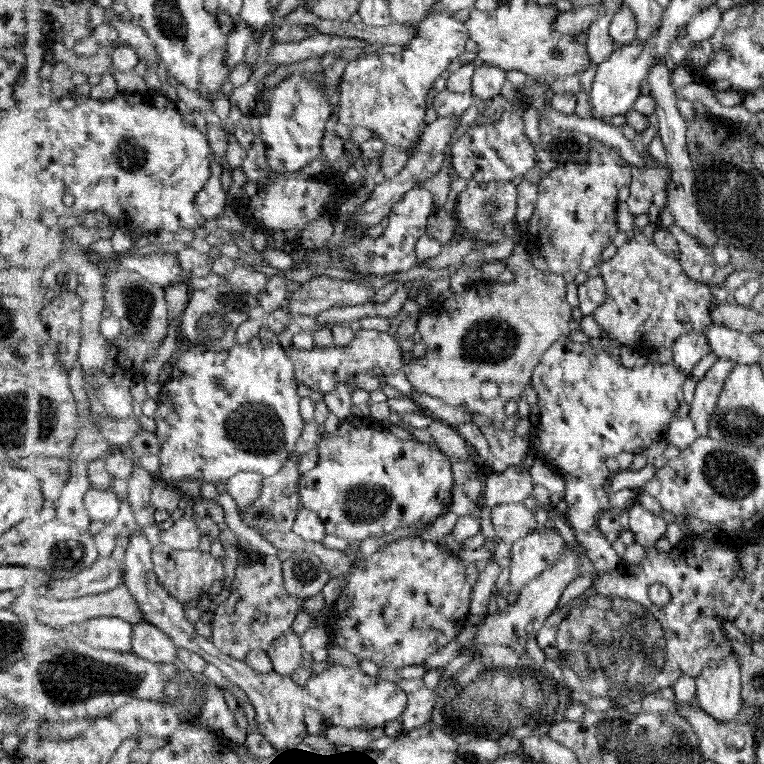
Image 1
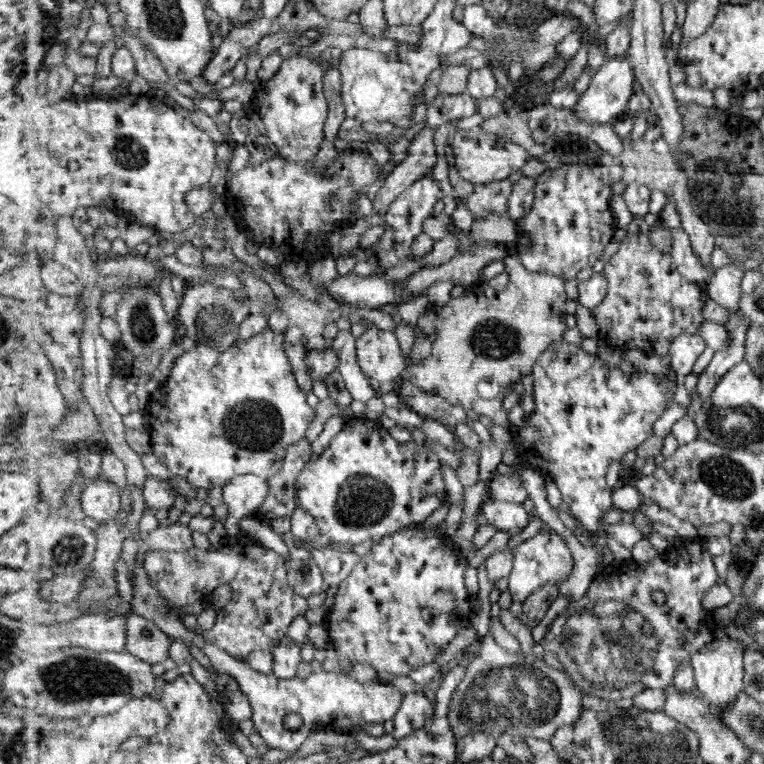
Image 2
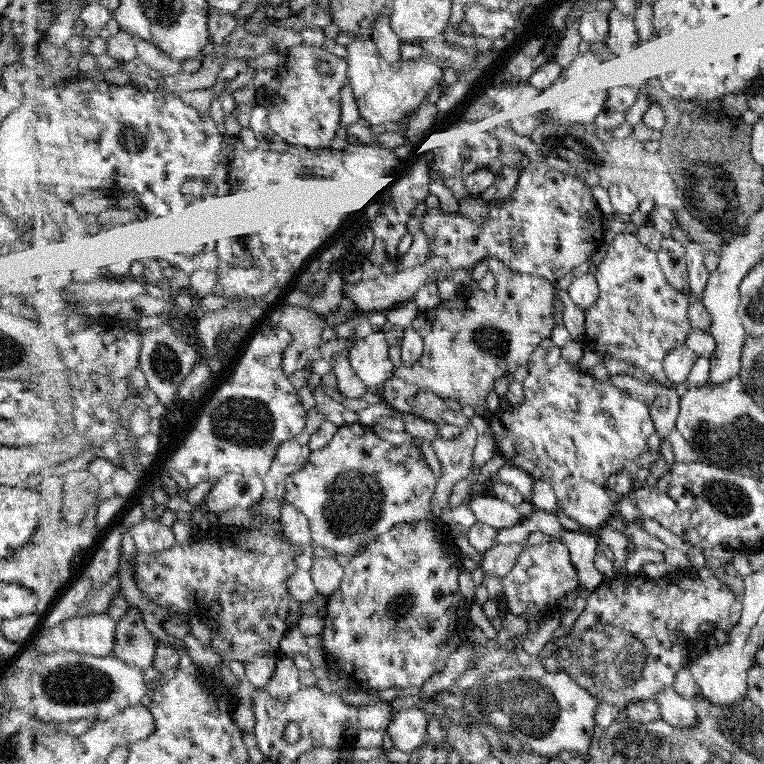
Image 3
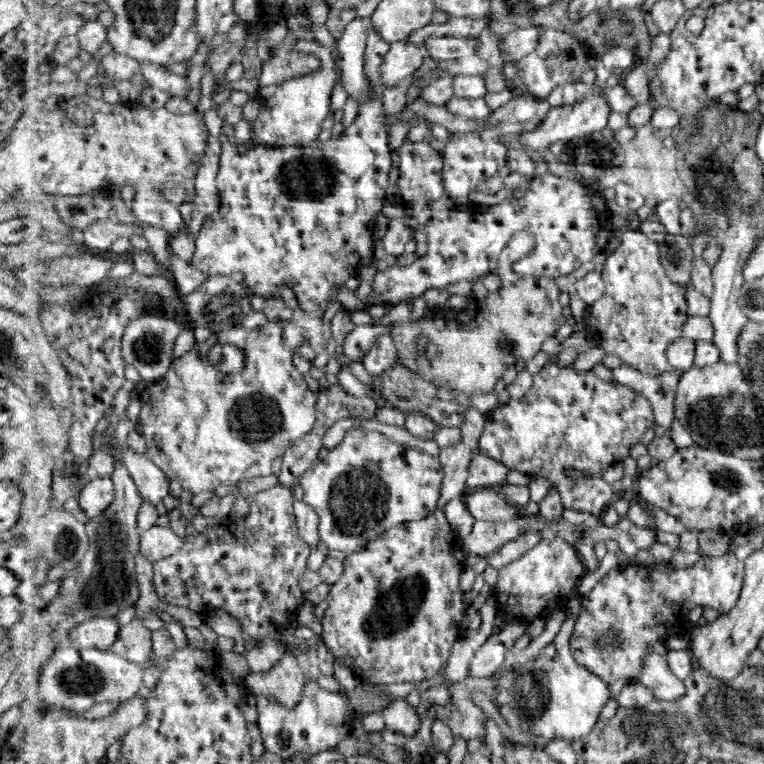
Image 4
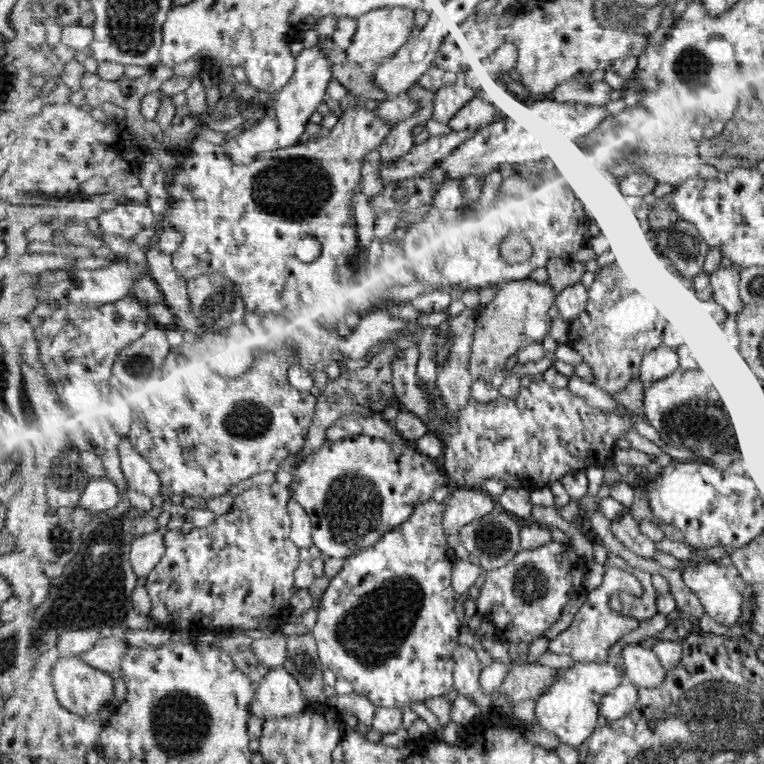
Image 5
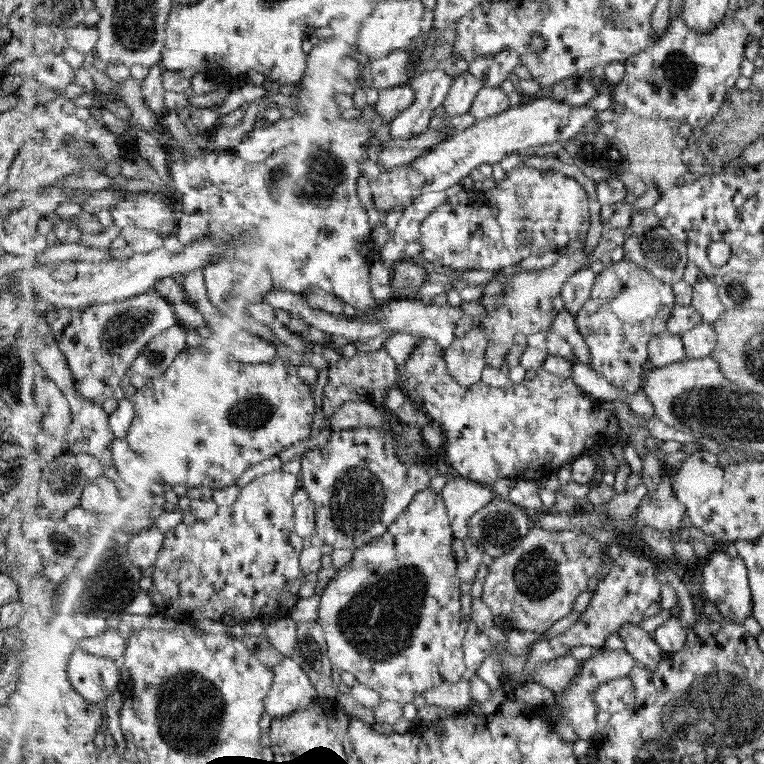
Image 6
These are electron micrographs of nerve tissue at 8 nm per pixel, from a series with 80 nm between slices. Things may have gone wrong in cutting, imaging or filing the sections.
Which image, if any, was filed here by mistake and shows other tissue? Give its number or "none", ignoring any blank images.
none

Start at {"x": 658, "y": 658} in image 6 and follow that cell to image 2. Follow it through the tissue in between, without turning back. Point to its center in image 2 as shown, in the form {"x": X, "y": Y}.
{"x": 721, "y": 747}

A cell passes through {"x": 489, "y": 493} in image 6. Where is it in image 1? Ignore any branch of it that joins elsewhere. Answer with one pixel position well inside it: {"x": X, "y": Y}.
{"x": 512, "y": 522}

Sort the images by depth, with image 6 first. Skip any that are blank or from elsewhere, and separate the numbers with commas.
6, 5, 4, 3, 2, 1

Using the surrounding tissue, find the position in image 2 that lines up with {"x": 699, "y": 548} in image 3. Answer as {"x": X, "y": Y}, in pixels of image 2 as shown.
{"x": 698, "y": 529}

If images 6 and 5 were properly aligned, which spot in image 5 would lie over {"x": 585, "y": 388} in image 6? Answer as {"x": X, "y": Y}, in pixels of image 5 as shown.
{"x": 574, "y": 400}

